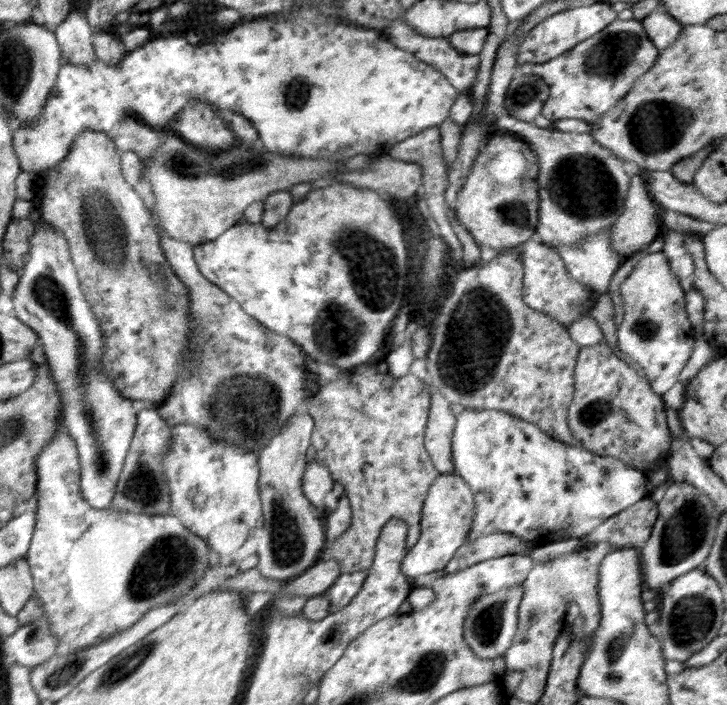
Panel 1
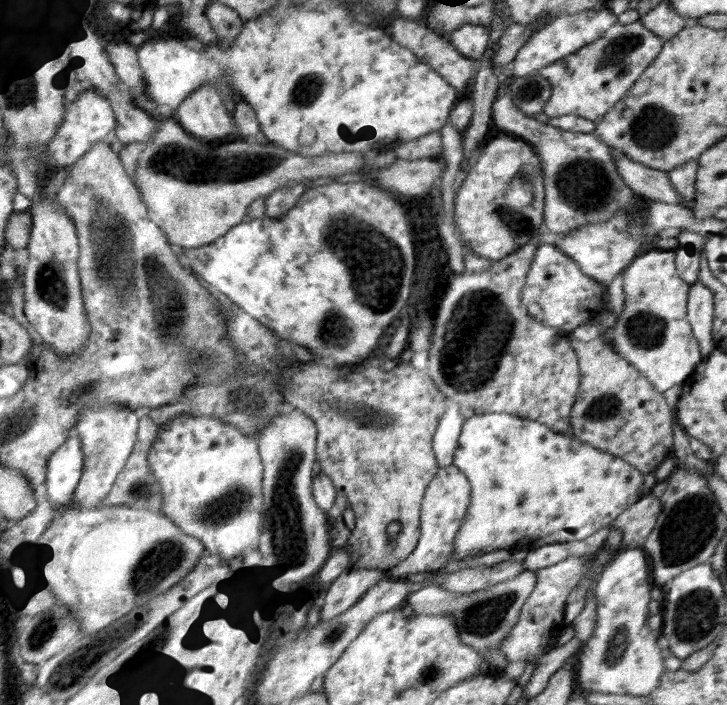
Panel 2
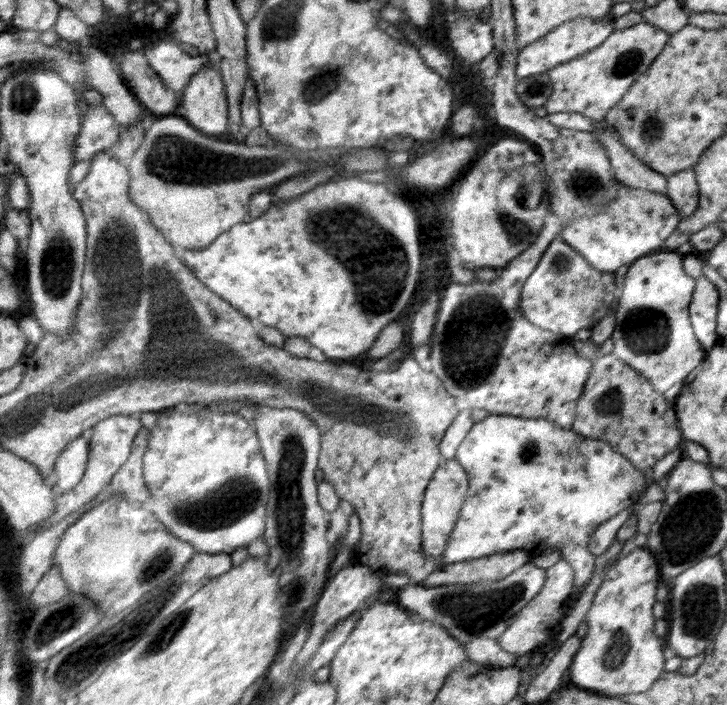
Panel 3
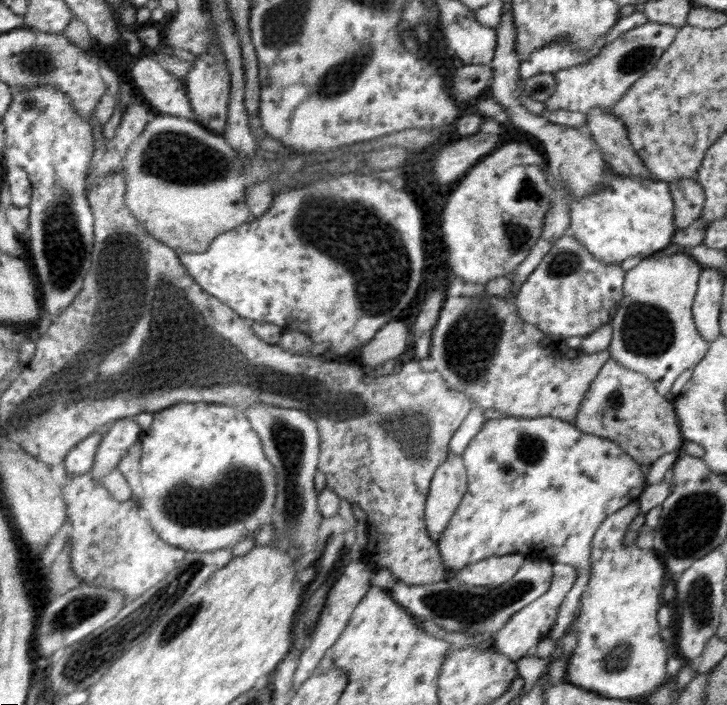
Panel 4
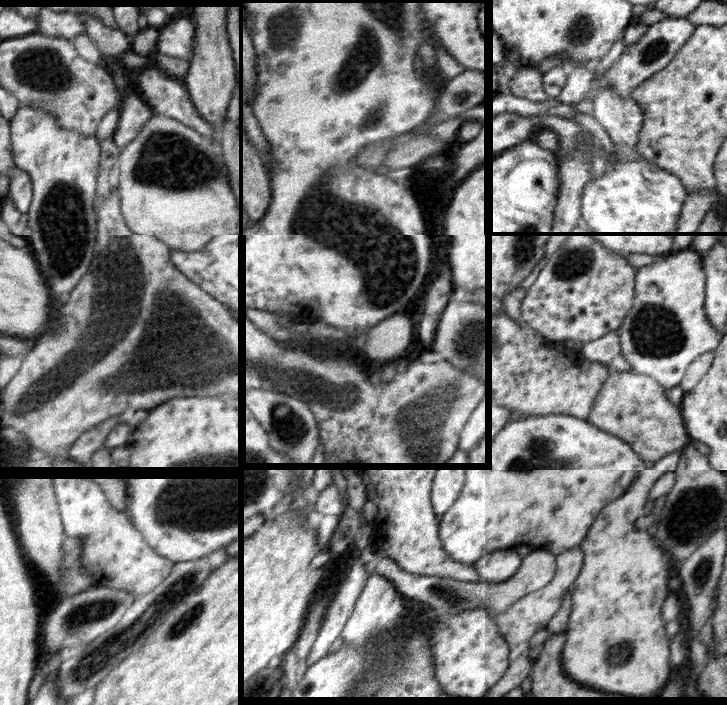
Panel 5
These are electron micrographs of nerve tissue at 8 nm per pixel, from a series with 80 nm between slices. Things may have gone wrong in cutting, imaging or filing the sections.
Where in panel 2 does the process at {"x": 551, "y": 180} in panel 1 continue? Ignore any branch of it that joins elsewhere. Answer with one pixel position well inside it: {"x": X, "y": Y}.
{"x": 583, "y": 187}

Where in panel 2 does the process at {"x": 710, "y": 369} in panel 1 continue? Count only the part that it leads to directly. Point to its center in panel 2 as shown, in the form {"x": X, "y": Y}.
{"x": 702, "y": 414}

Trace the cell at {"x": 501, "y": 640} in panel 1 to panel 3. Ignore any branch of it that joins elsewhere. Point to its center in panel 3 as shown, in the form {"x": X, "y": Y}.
{"x": 484, "y": 611}

